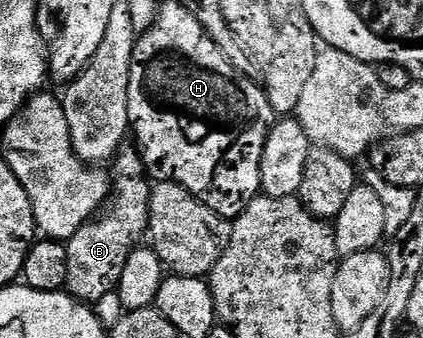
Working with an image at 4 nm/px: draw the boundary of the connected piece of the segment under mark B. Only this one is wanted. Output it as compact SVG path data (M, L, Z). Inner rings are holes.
M132 144L121 146L116 157L111 162L111 196L105 202L100 214L88 221L71 239L65 242L67 247L67 283L64 292L74 297L79 302L93 306L103 295L111 295L117 292L117 284L121 282L123 267L127 267L127 259L133 250L138 248L137 241L146 236L149 227L149 190L150 178L145 172L145 165L141 161L140 153L136 152Z

